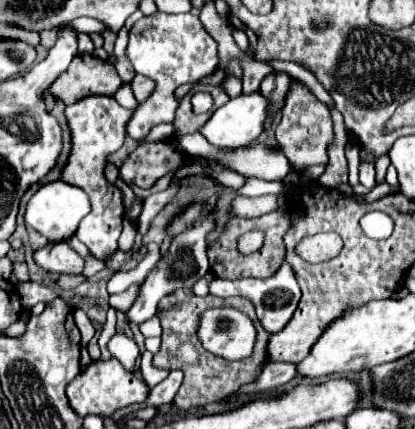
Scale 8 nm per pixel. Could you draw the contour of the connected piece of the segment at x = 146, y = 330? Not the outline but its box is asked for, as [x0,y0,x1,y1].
[139,317,161,337]

